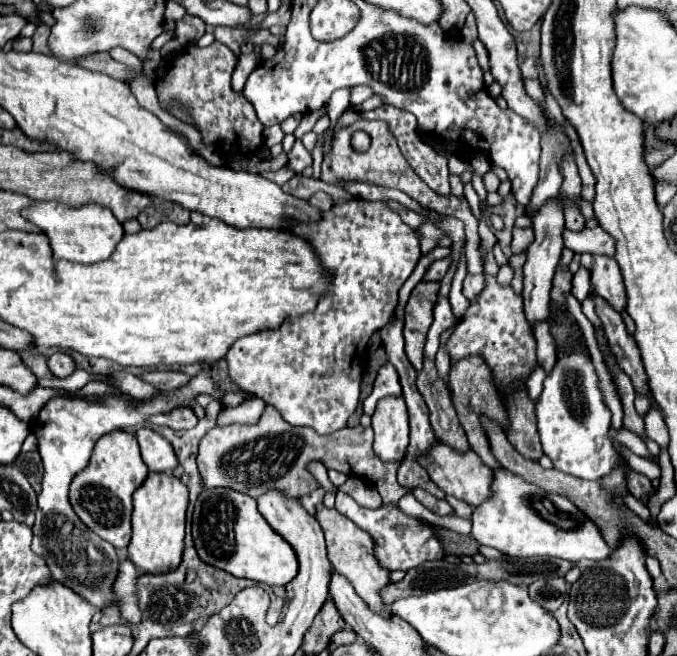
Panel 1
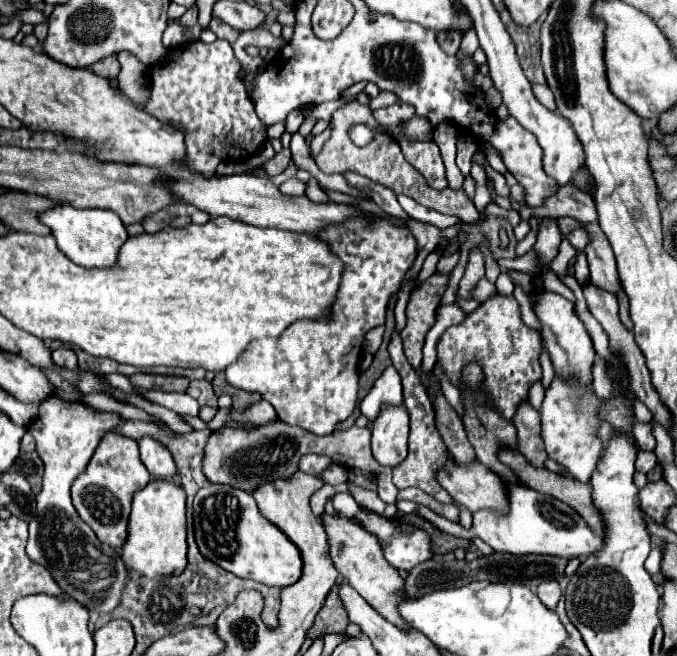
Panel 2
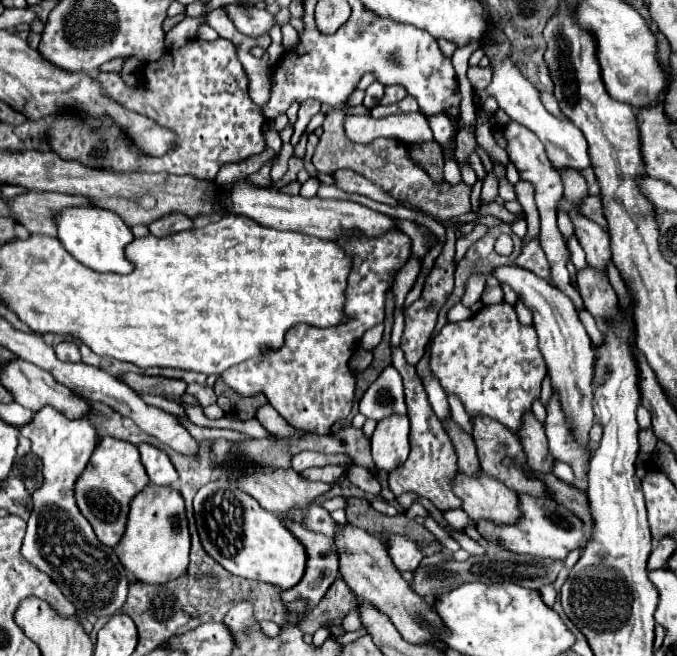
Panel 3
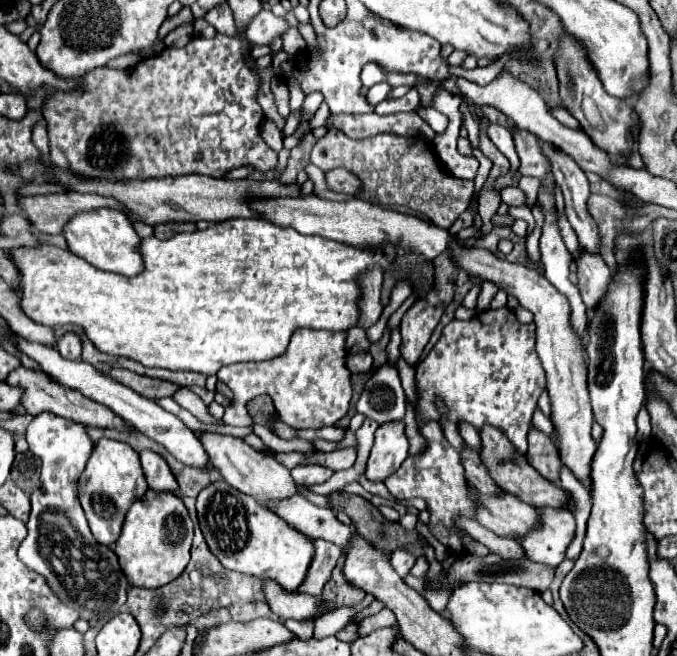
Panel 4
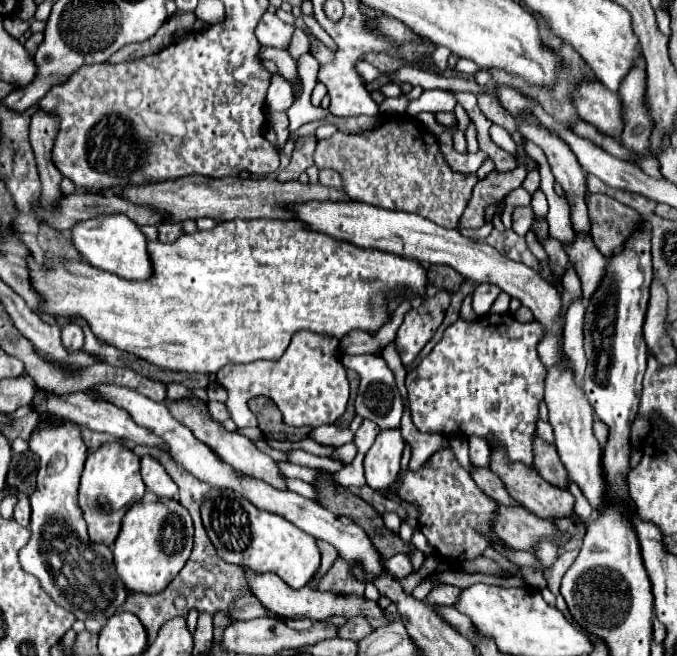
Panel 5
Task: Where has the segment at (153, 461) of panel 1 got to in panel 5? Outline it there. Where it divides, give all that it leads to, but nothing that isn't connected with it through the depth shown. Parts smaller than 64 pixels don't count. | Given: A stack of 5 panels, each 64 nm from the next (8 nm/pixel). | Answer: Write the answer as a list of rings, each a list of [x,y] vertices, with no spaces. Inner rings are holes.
[[[152,456],[142,458],[142,478],[144,478],[146,488],[150,492],[154,492],[156,496],[164,496],[164,498],[178,496],[178,486],[172,482],[172,478],[164,470],[164,466]]]

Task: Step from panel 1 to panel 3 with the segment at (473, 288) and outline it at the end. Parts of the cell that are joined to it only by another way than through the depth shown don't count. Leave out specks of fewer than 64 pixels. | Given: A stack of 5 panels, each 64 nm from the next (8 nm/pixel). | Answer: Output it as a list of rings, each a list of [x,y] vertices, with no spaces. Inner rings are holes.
[[[484,288],[484,292],[482,292],[482,304],[496,304],[498,300],[502,302],[502,290],[500,288]]]

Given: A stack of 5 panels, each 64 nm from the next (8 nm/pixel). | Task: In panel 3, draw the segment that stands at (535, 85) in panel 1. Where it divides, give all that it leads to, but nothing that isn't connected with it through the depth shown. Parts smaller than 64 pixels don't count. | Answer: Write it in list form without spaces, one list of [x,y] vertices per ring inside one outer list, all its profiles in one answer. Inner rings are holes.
[[[540,92],[540,98],[542,98],[542,102],[544,102],[544,106],[546,106],[546,110],[548,110],[550,114],[562,118],[562,112],[560,112],[560,108],[558,108],[558,102],[556,102],[556,98],[554,98],[552,94],[548,94],[548,92]]]

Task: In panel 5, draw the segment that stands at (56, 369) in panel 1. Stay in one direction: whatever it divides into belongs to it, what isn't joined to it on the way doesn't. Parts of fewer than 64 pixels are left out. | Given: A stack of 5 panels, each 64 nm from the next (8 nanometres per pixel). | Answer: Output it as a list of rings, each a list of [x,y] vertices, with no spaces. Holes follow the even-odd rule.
[[[68,324],[62,328],[62,346],[74,354],[74,352],[80,352],[82,350],[82,344],[84,344],[84,334],[80,330],[80,326],[76,324]]]

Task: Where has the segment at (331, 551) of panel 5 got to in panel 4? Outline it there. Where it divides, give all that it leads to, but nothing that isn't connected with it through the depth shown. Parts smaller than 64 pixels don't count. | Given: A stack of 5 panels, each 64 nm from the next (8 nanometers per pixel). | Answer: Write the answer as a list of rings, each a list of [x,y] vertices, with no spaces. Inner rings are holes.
[[[314,540],[312,566],[308,568],[308,574],[302,582],[302,586],[296,588],[296,592],[318,598],[322,594],[322,588],[328,582],[332,570],[338,566],[340,556],[342,556],[342,550],[336,544],[330,544],[326,540]]]

